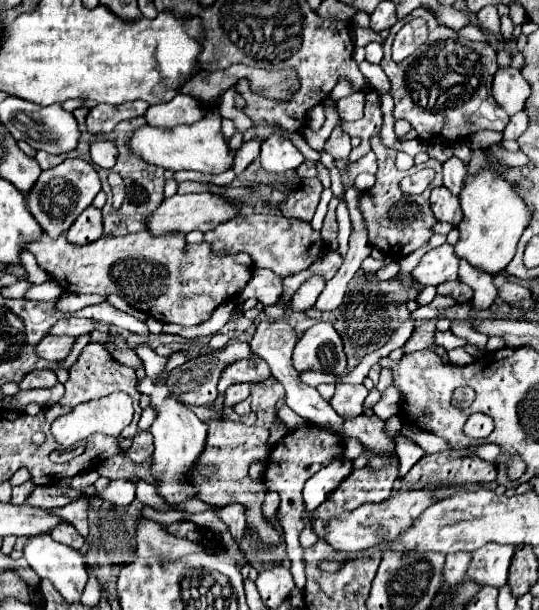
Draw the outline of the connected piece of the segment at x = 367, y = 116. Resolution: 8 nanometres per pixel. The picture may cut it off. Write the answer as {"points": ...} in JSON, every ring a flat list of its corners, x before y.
{"points":[[368,89,366,91,366,107,364,107,364,117,358,121,342,121,342,131,346,131,350,137,360,137,358,149,352,151,350,159,356,161,358,157,366,155,370,151,370,137,382,129,384,123,384,113,382,113,382,101,380,101,380,91]]}

